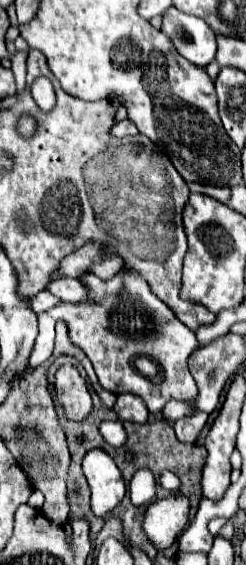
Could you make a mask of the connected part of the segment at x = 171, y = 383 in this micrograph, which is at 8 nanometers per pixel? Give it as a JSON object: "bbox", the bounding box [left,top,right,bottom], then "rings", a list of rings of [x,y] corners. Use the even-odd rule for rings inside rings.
{"bbox":[29,272,200,414],"rings":[[[118,272],[112,280],[84,274],[80,282],[88,292],[86,300],[76,304],[62,302],[38,315],[38,336],[29,358],[30,366],[38,366],[52,355],[56,320],[62,320],[68,326],[70,340],[86,352],[106,390],[116,394],[138,394],[151,414],[160,412],[171,399],[194,400],[198,388],[188,370],[188,358],[200,346],[196,334],[174,316],[174,312],[150,290],[144,278],[138,272]],[[136,356],[150,356],[157,361],[163,369],[164,381],[156,384],[140,374],[132,364]]]}

